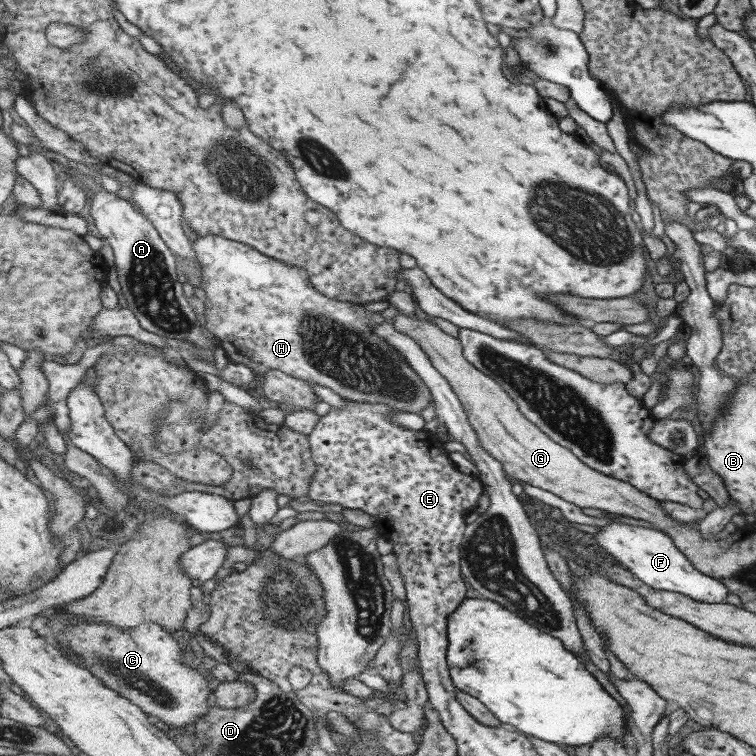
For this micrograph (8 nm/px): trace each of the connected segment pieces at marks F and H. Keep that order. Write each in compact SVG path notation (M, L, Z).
M611 522L606 526L599 526L593 538L595 544L605 554L609 554L610 558L614 558L616 562L628 568L633 576L637 576L651 588L677 592L707 604L725 602L724 598L728 594L727 587L721 584L720 580L701 574L673 544L669 536L660 530Z
M217 234L203 236L203 238L198 236L194 242L194 250L197 254L197 259L201 264L201 270L203 270L202 288L208 296L207 302L205 302L205 314L203 315L205 327L213 336L220 340L219 346L224 349L229 362L244 364L255 372L256 377L253 387L255 387L259 393L263 388L266 372L271 369L277 369L281 370L281 372L286 372L295 378L315 382L330 388L333 392L345 399L369 404L391 405L394 408L394 412L401 411L419 414L419 412L421 412L423 408L427 408L431 402L435 404L431 389L425 384L421 375L417 374L417 371L407 362L407 359L395 349L395 347L391 347L386 340L383 340L374 332L374 328L378 324L387 320L387 318L381 316L379 312L369 312L362 305L329 298L313 287L313 282L309 279L309 272L306 272L304 268L291 266L280 260L275 260L251 246L236 242L235 240L229 240L228 238L225 238L225 236Z

